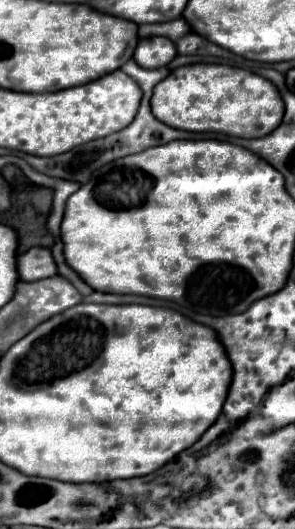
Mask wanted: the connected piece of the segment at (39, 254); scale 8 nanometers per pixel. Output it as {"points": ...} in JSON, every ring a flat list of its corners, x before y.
{"points":[[32,247,18,255,18,275,20,281,38,281,58,273,52,251,46,247]]}

